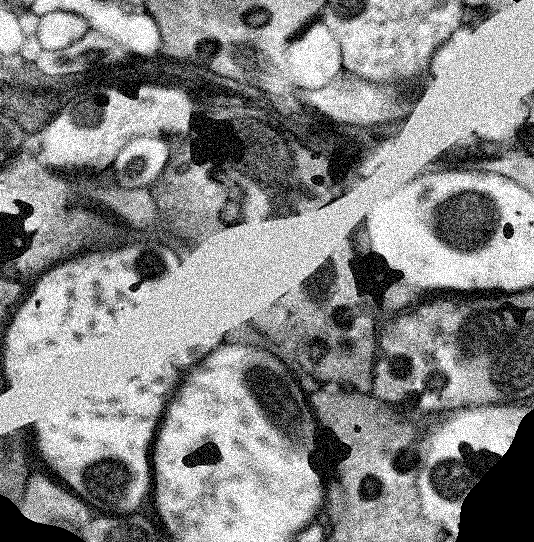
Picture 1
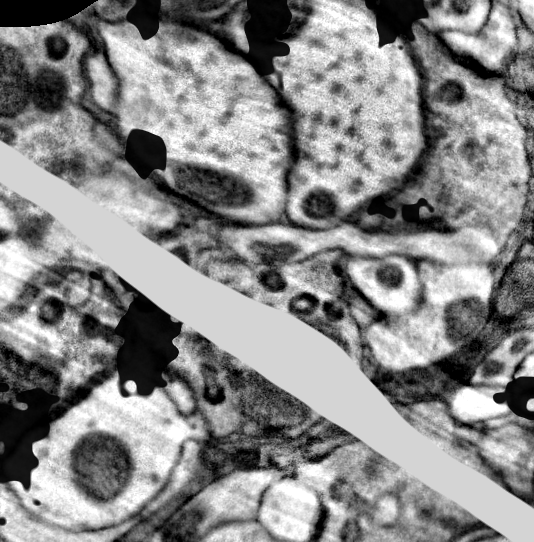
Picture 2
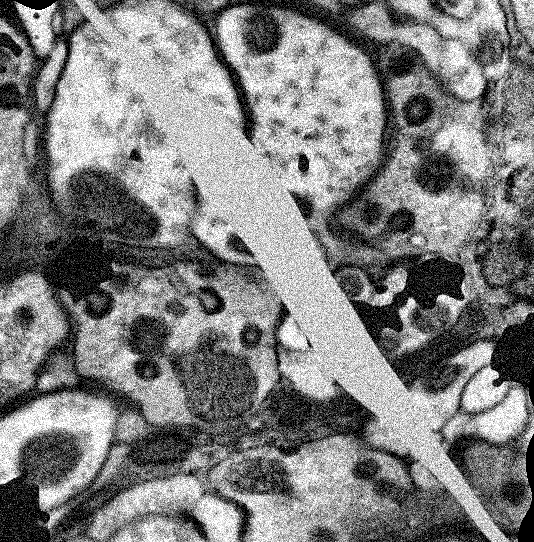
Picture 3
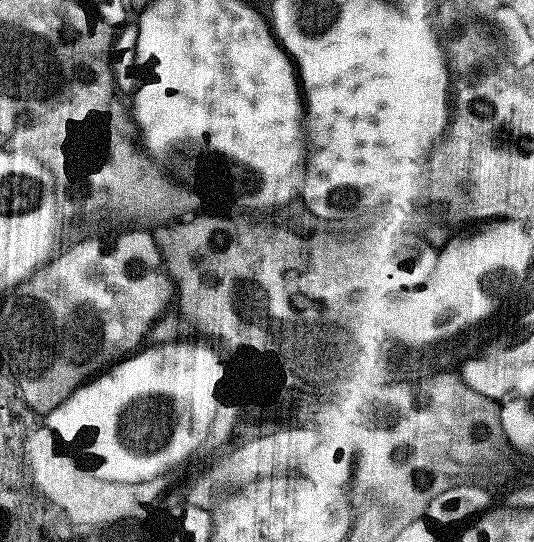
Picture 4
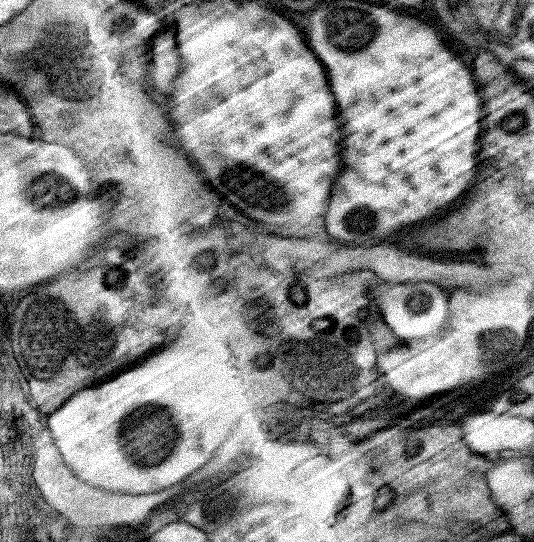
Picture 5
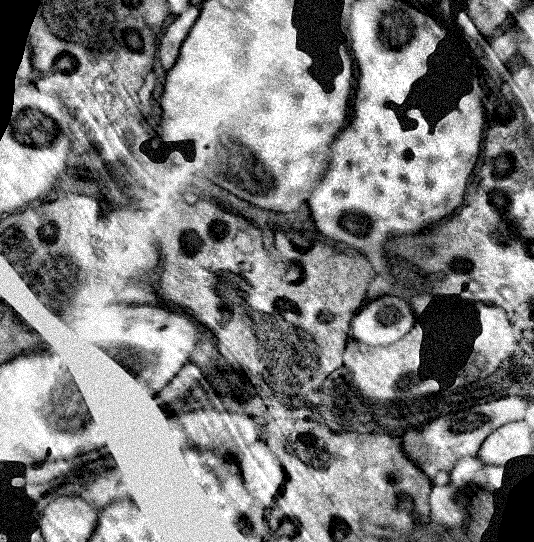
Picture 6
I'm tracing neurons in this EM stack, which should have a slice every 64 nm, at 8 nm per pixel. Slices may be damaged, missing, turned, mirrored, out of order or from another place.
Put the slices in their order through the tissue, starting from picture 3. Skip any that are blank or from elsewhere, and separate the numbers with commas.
3, 6, 4, 1, 5, 2

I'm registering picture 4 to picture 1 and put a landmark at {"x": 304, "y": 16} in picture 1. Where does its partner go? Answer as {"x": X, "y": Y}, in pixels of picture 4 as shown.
{"x": 364, "y": 481}

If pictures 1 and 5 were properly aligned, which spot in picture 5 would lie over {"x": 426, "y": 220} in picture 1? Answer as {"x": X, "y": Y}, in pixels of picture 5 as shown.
{"x": 183, "y": 416}

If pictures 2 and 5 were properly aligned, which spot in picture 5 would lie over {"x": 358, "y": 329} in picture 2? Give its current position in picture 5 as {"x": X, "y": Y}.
{"x": 375, "y": 355}

